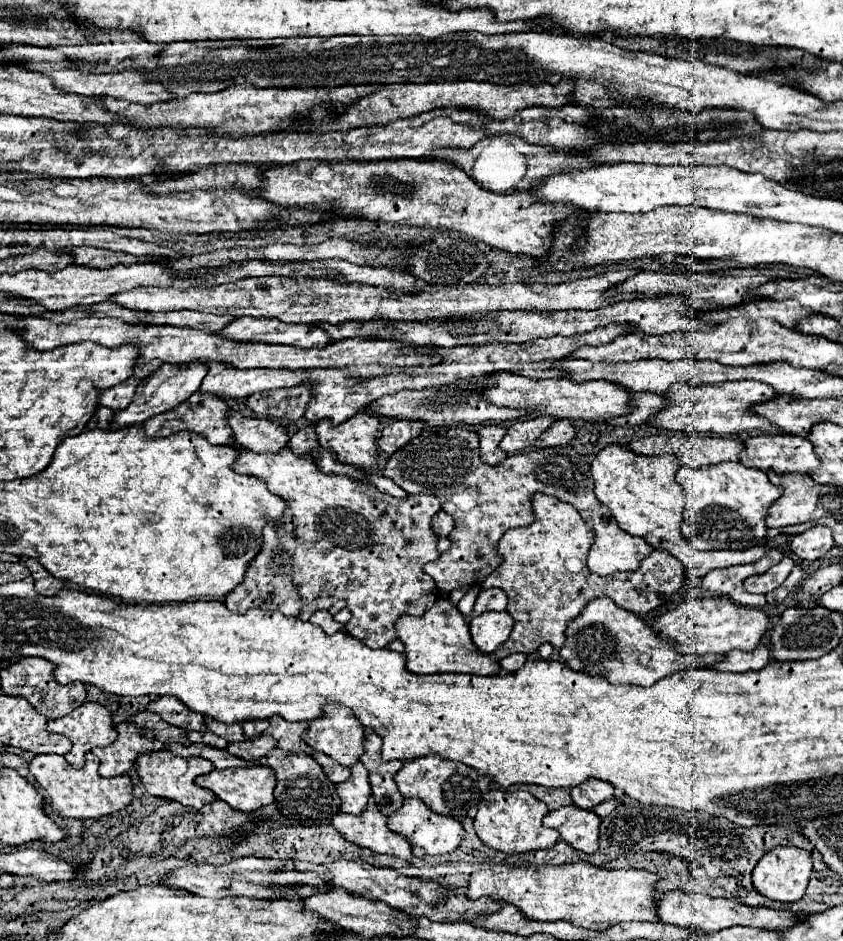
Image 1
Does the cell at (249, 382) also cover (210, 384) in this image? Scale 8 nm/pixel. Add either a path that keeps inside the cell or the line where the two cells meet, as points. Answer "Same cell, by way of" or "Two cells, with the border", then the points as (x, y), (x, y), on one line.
Same cell, by way of (250, 378)

